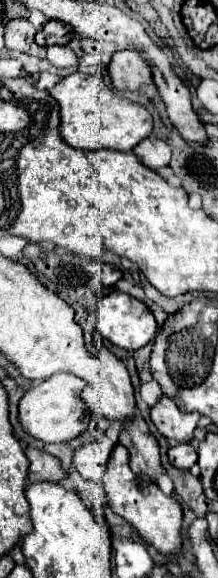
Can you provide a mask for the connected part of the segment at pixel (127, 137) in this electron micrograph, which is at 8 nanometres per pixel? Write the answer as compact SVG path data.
M70 74L58 82L50 94L60 104L60 134L62 138L80 150L98 150L110 148L120 152L130 152L152 132L150 112L136 102L112 96L112 88L104 84L101 75Z

